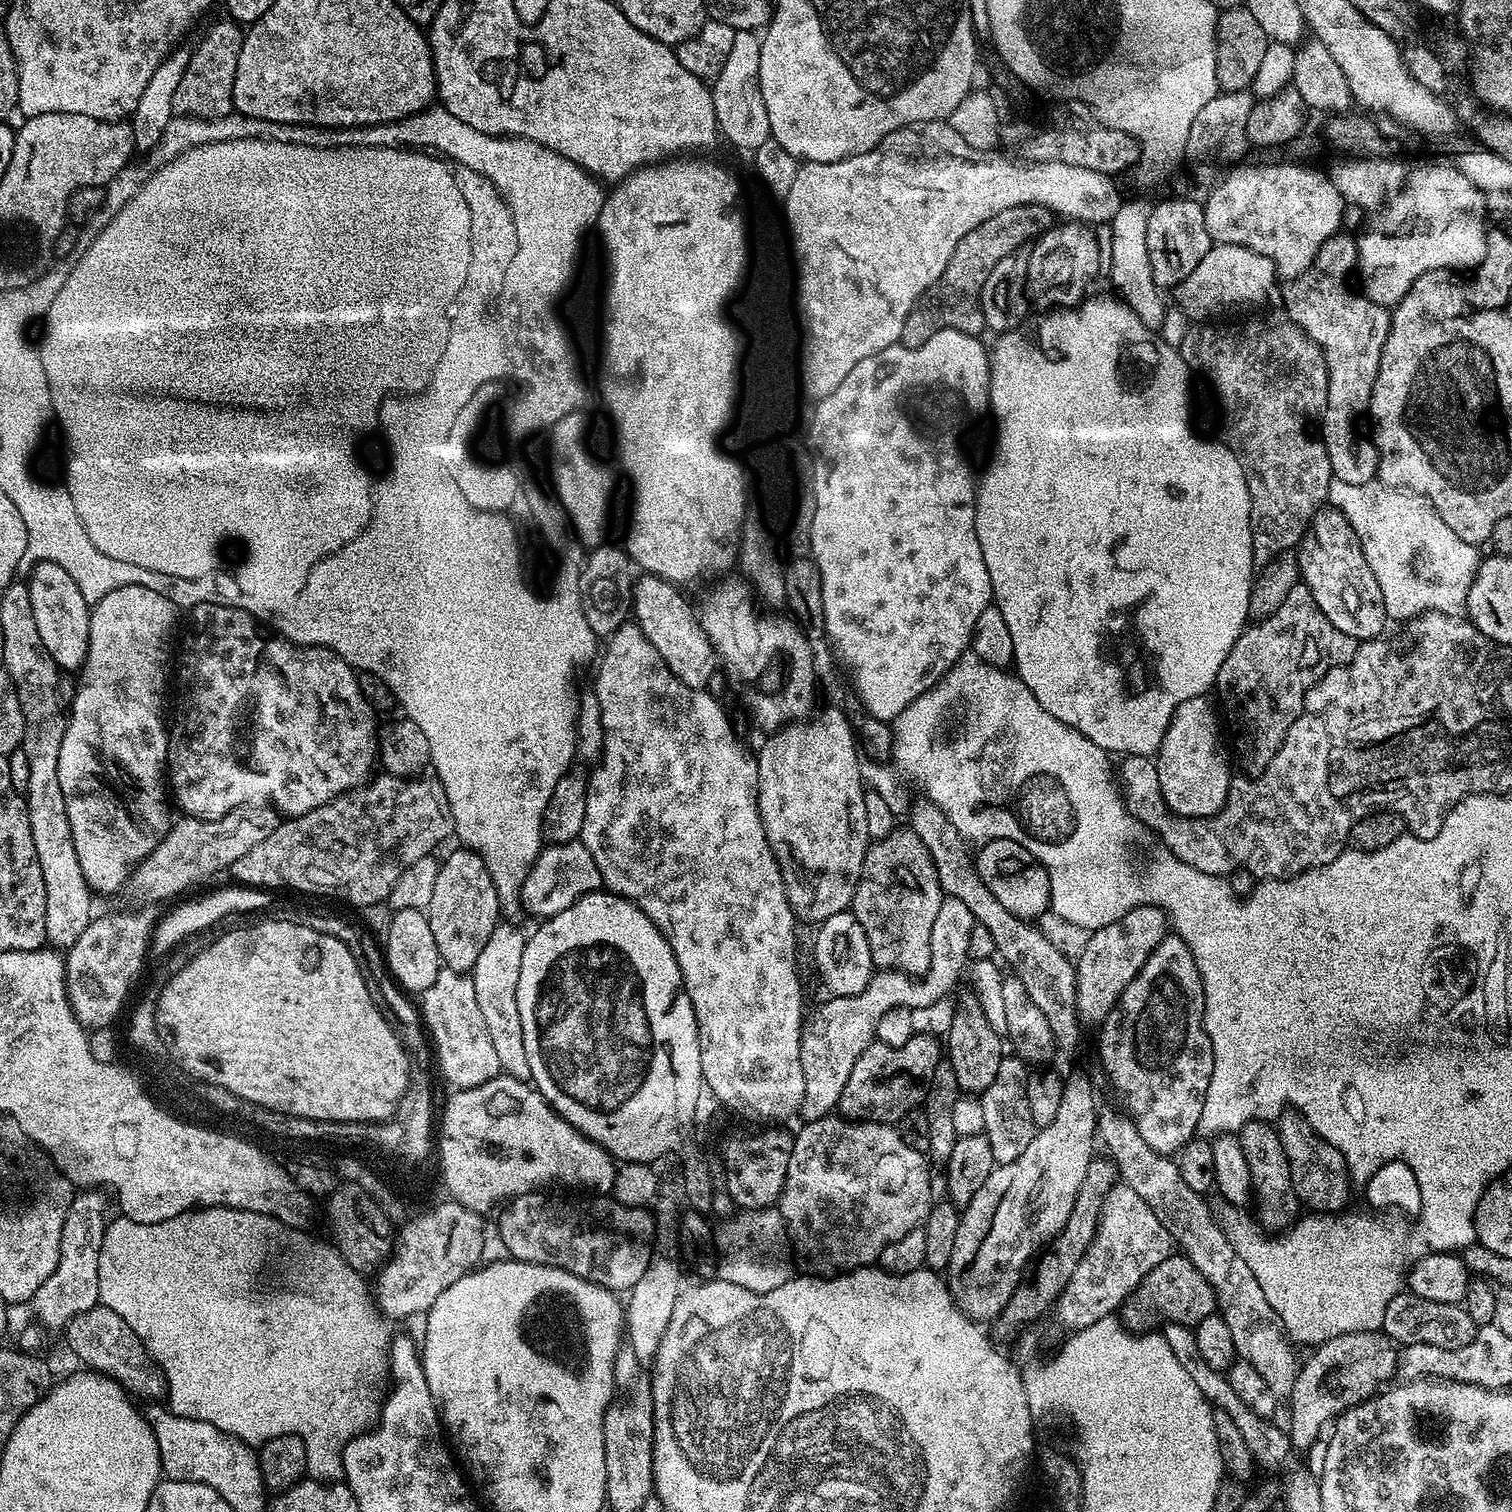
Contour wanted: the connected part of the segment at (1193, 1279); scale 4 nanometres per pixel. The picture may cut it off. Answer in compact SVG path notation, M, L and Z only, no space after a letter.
M1173 1254L1164 1259L1150 1270L1150 1274L1143 1280L1136 1291L1126 1300L1120 1310L1120 1318L1123 1325L1134 1332L1144 1332L1150 1324L1158 1323L1163 1317L1165 1323L1178 1324L1187 1327L1195 1327L1195 1324L1204 1318L1213 1315L1217 1311L1215 1292L1210 1283L1204 1280L1204 1276L1194 1268L1191 1260L1184 1254Z

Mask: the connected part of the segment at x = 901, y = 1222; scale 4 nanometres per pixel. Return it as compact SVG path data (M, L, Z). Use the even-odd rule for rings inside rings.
M843 1115L824 1116L821 1120L812 1118L807 1121L808 1124L800 1133L795 1133L792 1141L792 1153L790 1154L790 1166L786 1170L786 1182L784 1189L780 1191L778 1207L780 1216L784 1220L784 1226L788 1229L788 1238L795 1255L800 1256L808 1263L807 1271L821 1278L827 1278L837 1274L847 1274L855 1272L857 1268L866 1268L875 1265L880 1256L894 1242L906 1238L910 1230L921 1227L930 1214L934 1197L932 1198L932 1180L928 1177L929 1161L925 1153L914 1150L906 1146L906 1142L900 1137L899 1131L895 1127L887 1124L874 1124L871 1122L857 1122L852 1118L845 1118Z

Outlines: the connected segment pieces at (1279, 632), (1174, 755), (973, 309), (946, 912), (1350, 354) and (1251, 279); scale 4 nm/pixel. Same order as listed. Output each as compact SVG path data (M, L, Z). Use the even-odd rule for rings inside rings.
M1302 582L1286 594L1274 614L1245 627L1240 633L1218 670L1214 692L1220 695L1219 707L1232 731L1236 760L1249 778L1262 775L1266 766L1270 766L1290 726L1294 726L1302 714L1306 694L1332 668L1350 663L1357 647L1353 636L1342 634L1342 630L1318 610L1314 594Z
M1207 695L1186 698L1186 702L1176 707L1160 743L1160 750L1154 756L1154 765L1158 772L1158 781L1161 782L1165 802L1173 812L1183 818L1215 817L1225 807L1224 799L1228 796L1228 764L1224 761L1219 748L1220 728L1216 725L1218 712L1214 704L1214 709L1212 709L1212 704L1208 699Z
M974 226L970 233L972 236L966 234L968 240L962 238L962 242L954 246L954 254L950 254L950 260L946 262L946 268L942 270L934 286L930 286L920 297L916 307L910 310L900 335L900 343L904 347L922 346L926 338L942 330L956 330L975 337L985 331L980 295L986 282L986 274L990 274L990 270L998 266L998 261L992 260L992 244L984 244L984 236L980 236L980 226Z
M945 896L942 906L938 906L938 918L934 918L930 966L923 976L909 976L899 970L880 970L869 978L869 984L861 993L852 997L832 996L826 999L828 1001L820 1008L817 1032L814 1025L805 1023L800 1034L801 1045L805 1049L813 1048L817 1062L824 1067L811 1068L810 1063L802 1063L804 1097L800 1103L801 1117L808 1118L815 1113L812 1111L816 1108L816 1092L820 1096L828 1096L832 1092L832 1100L840 1101L842 1090L846 1090L846 1082L854 1071L854 1062L858 1062L858 1058L862 1058L862 1050L866 1050L877 1039L879 1020L891 1008L932 1006L950 997L948 995L955 990L960 975L963 977L969 967L970 930L976 924L966 905L958 902L958 898Z
M1341 230L1334 236L1326 238L1311 264L1291 281L1292 286L1284 292L1284 304L1288 310L1287 319L1299 324L1302 330L1308 332L1311 340L1317 344L1326 358L1328 367L1328 397L1326 406L1318 420L1318 432L1322 437L1326 450L1330 454L1330 466L1335 479L1348 482L1351 485L1361 485L1377 479L1376 467L1380 461L1376 445L1371 439L1360 436L1360 415L1368 412L1368 403L1372 401L1372 391L1376 385L1376 375L1380 373L1380 352L1388 337L1392 325L1389 309L1382 304L1376 304L1367 296L1356 292L1347 284L1348 275L1353 275L1358 256L1357 243Z
M1237 244L1213 245L1202 262L1177 287L1178 300L1191 321L1204 322L1230 310L1262 303L1277 277L1275 264L1262 255L1249 253Z

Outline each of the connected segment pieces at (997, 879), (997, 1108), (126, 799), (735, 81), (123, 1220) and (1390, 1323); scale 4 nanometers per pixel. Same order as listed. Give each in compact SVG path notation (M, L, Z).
M989 840L981 848L984 849L974 856L976 872L982 882L986 882L990 894L994 894L1010 914L1032 922L1037 919L1035 916L1049 911L1052 895L1048 871L1034 858L1034 854L1030 854L1030 850L1013 840Z
M1012 1054L1005 1055L998 1066L994 1082L979 1097L985 1119L982 1135L990 1142L990 1150L994 1150L997 1164L1014 1162L1014 1158L1018 1158L1018 1154L1022 1154L1022 1150L1026 1150L1026 1146L1030 1146L1030 1142L1036 1137L1038 1129L1034 1118L1030 1118L1030 1102L1026 1098L1029 1075L1025 1061Z
M135 584L134 586L122 586L118 590L110 590L110 594L106 594L104 598L97 602L97 604L91 605L90 611L92 617L90 618L90 634L88 635L88 656L84 659L82 671L79 673L79 675L81 674L80 689L77 690L76 697L72 700L72 710L70 708L70 711L67 713L65 737L62 738L61 753L58 755L58 777L62 786L62 795L65 798L66 814L68 814L70 818L70 830L72 831L72 837L74 838L74 860L77 860L75 860L75 863L78 865L81 874L86 878L88 887L95 890L97 893L100 893L114 889L122 880L127 881L130 876L130 869L139 864L140 861L146 859L146 857L148 857L156 847L164 841L164 836L168 833L170 827L170 819L168 820L169 801L166 799L166 765L168 763L169 729L166 727L166 720L163 720L163 718L160 717L160 691L164 688L164 651L168 648L168 639L172 636L172 627L176 624L178 609L169 599L162 598L162 595L158 594L157 591L146 590L145 586L138 586Z
M737 30L730 50L730 58L726 58L726 66L722 66L722 74L711 85L716 127L721 137L725 136L736 148L755 150L762 142L770 139L770 114L766 110L766 102L760 89L758 62L760 61L761 37L752 30Z
M200 1206L195 1210L189 1210L180 1216L175 1216L169 1220L162 1222L154 1222L153 1224L143 1224L142 1222L134 1222L128 1216L123 1214L117 1215L116 1221L109 1223L104 1230L102 1238L102 1250L98 1254L98 1294L100 1295L100 1303L115 1313L120 1314L122 1318L128 1322L134 1330L135 1334L141 1338L142 1342L148 1348L152 1359L160 1364L161 1369L168 1380L168 1393L166 1397L167 1407L176 1416L185 1416L186 1418L194 1418L202 1422L210 1422L210 1426L218 1426L218 1430L222 1430L226 1434L236 1436L239 1440L243 1440L245 1444L259 1446L265 1444L270 1438L278 1438L282 1434L290 1434L302 1438L302 1442L308 1451L308 1471L307 1475L313 1480L321 1482L336 1482L343 1477L344 1474L344 1447L365 1430L371 1429L374 1424L374 1417L378 1412L378 1402L383 1401L386 1396L386 1387L384 1388L384 1379L389 1379L390 1362L383 1356L383 1328L380 1321L376 1318L376 1313L372 1311L372 1304L369 1304L368 1295L369 1281L364 1281L359 1271L351 1267L348 1261L340 1254L335 1247L327 1248L324 1244L319 1244L316 1240L311 1240L307 1235L307 1231L299 1228L292 1228L289 1224L284 1224L275 1216L267 1216L261 1212L247 1212L241 1208L225 1208L223 1206Z
M1404 1290L1404 1292L1397 1291L1388 1304L1382 1331L1389 1340L1400 1346L1425 1344L1442 1346L1442 1350L1459 1350L1461 1346L1470 1346L1470 1342L1474 1342L1477 1327L1467 1307L1434 1302L1430 1298L1415 1296L1411 1290Z

